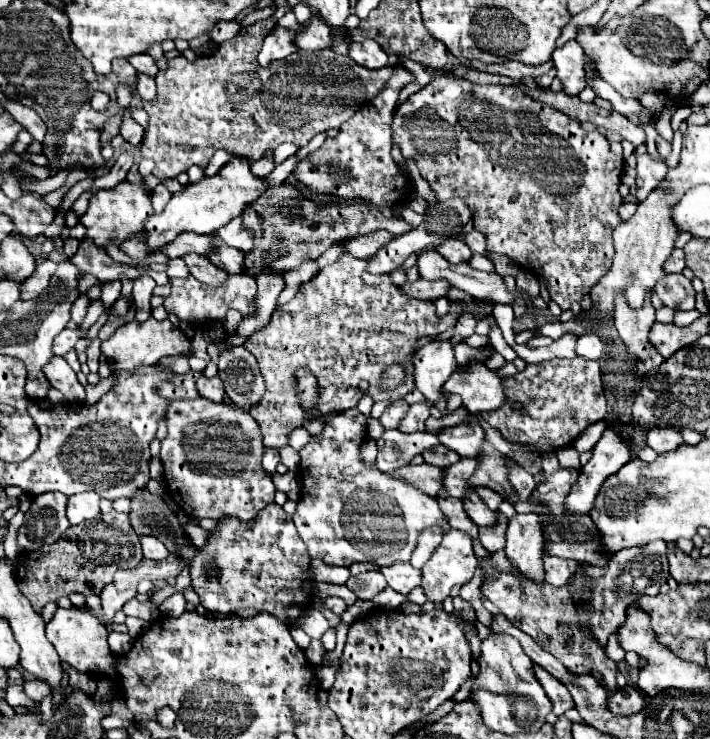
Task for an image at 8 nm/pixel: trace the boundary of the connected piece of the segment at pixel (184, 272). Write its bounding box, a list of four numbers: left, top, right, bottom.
[166,258,190,278]

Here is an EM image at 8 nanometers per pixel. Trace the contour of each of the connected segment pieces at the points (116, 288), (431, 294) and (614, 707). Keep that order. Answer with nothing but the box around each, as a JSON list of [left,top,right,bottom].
[[101,282,121,309],[400,278,450,300],[606,686,644,714]]

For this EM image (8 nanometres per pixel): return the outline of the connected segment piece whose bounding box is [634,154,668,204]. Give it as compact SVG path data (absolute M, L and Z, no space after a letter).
M648 154L638 156L638 166L636 166L636 202L640 204L660 182L666 178L666 164L662 160L652 160Z

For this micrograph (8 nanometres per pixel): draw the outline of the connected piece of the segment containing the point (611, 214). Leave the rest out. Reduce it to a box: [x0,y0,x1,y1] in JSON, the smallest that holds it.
[392,76,624,310]

